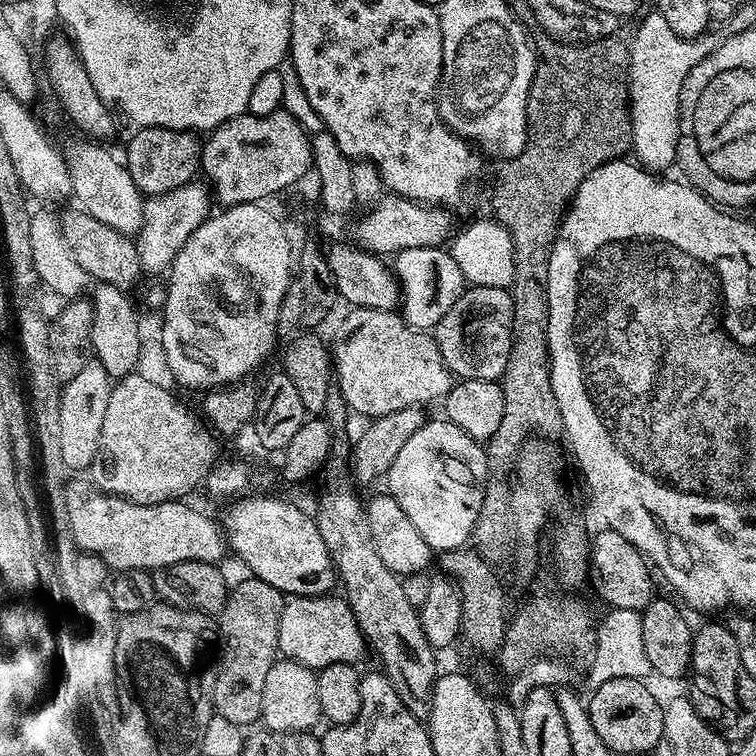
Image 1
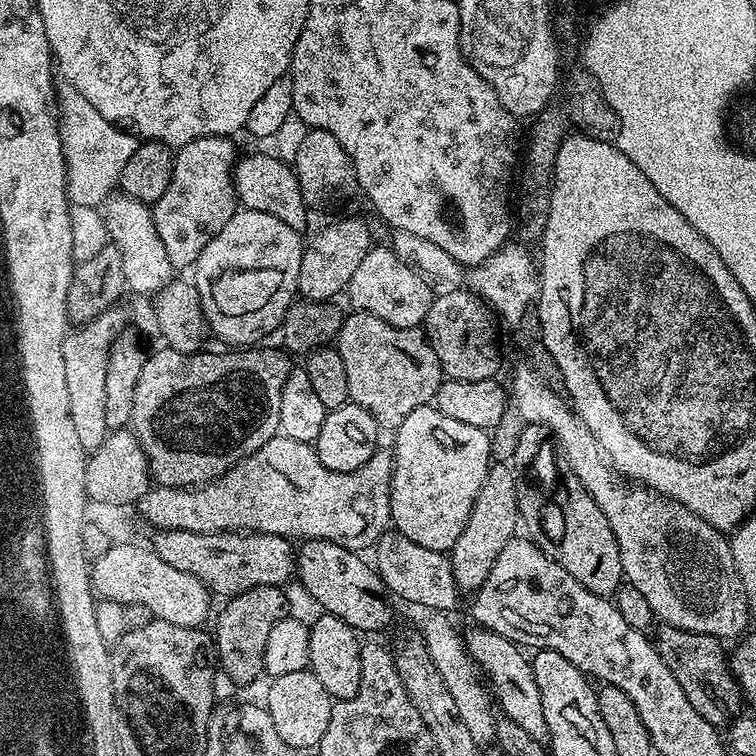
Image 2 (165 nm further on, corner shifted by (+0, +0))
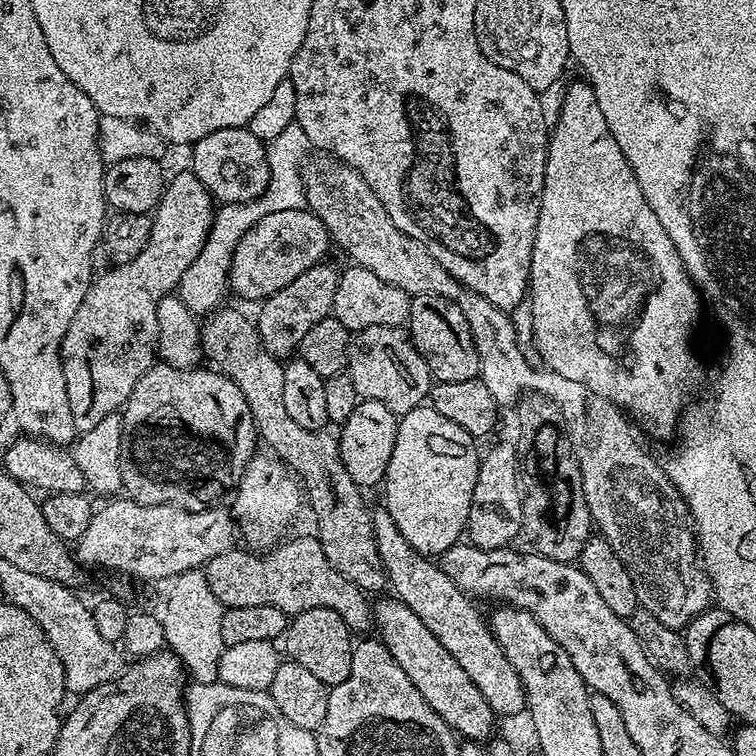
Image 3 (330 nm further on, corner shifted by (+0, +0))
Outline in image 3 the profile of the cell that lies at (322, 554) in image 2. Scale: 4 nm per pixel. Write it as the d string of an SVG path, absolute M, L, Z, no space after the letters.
M395 598L375 601L372 618L375 631L380 631L377 632L379 640L384 643L386 650L390 650L394 662L402 666L406 678L414 682L414 690L426 698L430 710L434 710L438 718L448 723L457 737L477 742L487 741L493 735L494 714L490 710L490 702L482 698L482 690L470 682L466 670L454 662L450 650L446 650L446 646L442 646L442 642L430 634L430 629L422 622L422 618L418 618L410 606Z

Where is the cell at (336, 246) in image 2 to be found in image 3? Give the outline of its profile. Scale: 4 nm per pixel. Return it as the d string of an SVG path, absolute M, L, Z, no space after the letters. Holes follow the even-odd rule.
M329 262L315 264L310 270L302 270L290 286L282 286L273 296L259 305L260 313L254 316L257 332L271 356L288 358L299 349L302 338L322 318L332 315L334 294L338 294L340 272ZM292 352L292 353L291 353Z

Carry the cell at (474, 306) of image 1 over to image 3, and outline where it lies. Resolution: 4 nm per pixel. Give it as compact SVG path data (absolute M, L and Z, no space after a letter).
M438 294L413 296L406 331L412 337L412 345L418 354L422 354L426 366L431 370L433 381L470 382L479 377L478 350L474 350L474 338L466 323L466 314L462 314L460 307L452 300Z

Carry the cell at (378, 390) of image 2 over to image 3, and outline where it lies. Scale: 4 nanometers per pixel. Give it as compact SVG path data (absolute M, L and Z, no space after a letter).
M370 326L355 333L348 348L346 375L354 382L360 400L382 402L397 418L421 407L429 399L434 383L422 354L412 345L412 337L400 326Z

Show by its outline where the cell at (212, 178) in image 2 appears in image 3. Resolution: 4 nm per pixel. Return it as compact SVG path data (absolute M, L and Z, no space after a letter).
M184 170L167 181L164 196L152 219L152 233L149 242L133 261L117 264L101 271L86 290L82 306L78 306L70 321L70 330L62 338L60 357L64 363L66 395L70 398L70 414L74 414L77 433L98 426L102 418L120 412L127 404L138 378L152 367L157 355L158 342L158 301L177 291L182 274L198 258L202 246L212 229L214 201L206 186L191 170Z

